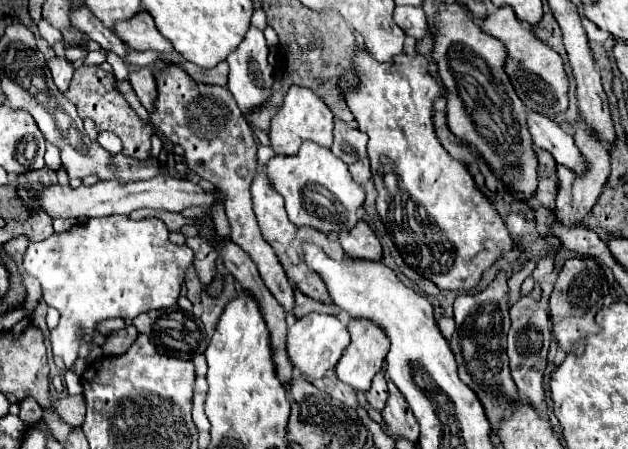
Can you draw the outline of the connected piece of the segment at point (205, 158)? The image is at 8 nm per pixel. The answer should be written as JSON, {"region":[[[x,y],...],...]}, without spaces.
{"region":[[[173,63],[161,65],[155,73],[155,79],[159,95],[153,111],[149,111],[149,125],[163,135],[163,149],[167,153],[173,153],[173,147],[181,145],[185,151],[185,163],[191,173],[199,173],[203,179],[211,181],[219,191],[225,193],[225,213],[231,223],[231,241],[253,259],[269,291],[285,307],[285,313],[291,315],[293,289],[275,251],[261,237],[251,203],[249,187],[257,171],[257,141],[231,91],[219,85],[197,83],[179,65]]]}

